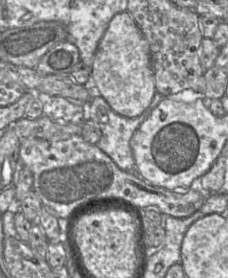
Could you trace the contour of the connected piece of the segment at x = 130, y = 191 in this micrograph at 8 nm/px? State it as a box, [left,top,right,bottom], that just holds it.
[21,135,210,219]

